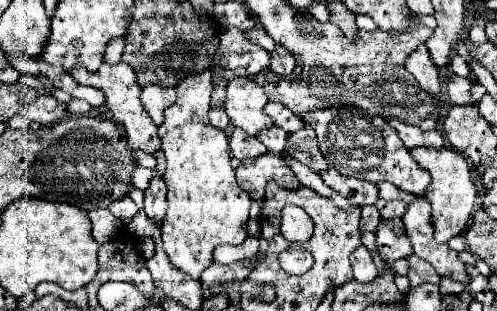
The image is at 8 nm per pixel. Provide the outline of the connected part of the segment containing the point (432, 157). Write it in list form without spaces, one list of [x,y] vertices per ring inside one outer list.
[[[416,146],[408,150],[410,156],[430,172],[432,182],[428,186],[426,198],[432,206],[432,218],[434,218],[434,238],[438,242],[448,242],[450,238],[462,234],[466,226],[470,224],[470,216],[476,204],[476,186],[470,174],[470,166],[462,154],[458,154],[452,148],[426,148],[426,146]]]

